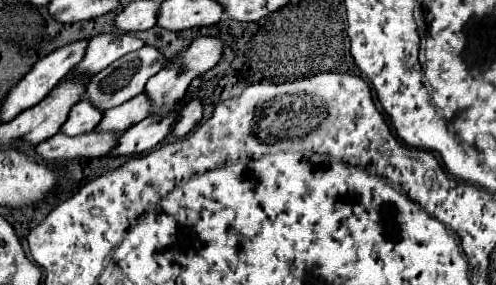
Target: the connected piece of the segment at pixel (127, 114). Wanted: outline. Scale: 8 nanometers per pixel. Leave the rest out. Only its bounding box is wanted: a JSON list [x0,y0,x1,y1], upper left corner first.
[97,92,151,132]

